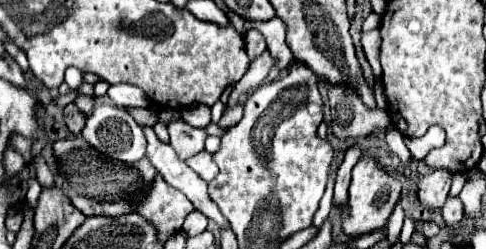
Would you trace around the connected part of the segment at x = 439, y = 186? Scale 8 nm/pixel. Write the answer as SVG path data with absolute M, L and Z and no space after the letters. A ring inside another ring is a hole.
M433 171L431 175L417 179L417 187L419 187L417 195L425 209L439 211L445 205L451 187L451 177L453 175L449 175L449 171Z

